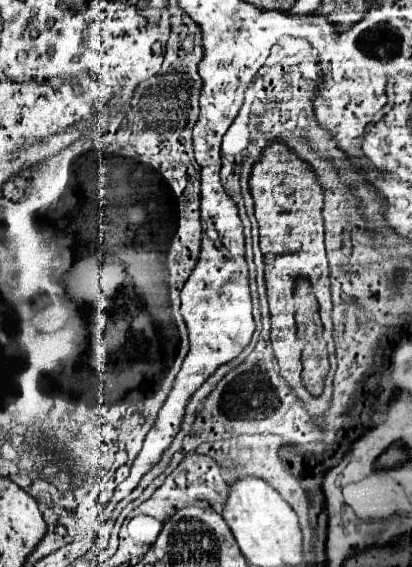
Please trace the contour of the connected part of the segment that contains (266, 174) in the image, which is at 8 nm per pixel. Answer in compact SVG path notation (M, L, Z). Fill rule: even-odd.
M274 140L270 142L260 160L254 162L252 174L248 180L250 194L254 198L256 220L260 226L260 248L264 254L264 272L266 272L266 286L268 286L268 304L270 304L270 318L272 318L272 348L276 360L280 364L280 376L296 390L298 398L304 400L312 418L318 418L328 408L330 392L324 388L320 396L312 396L302 384L302 364L300 352L302 344L296 336L296 322L294 322L294 300L292 288L296 276L306 276L312 282L314 294L318 302L324 302L322 308L322 322L324 322L324 340L330 344L330 372L334 376L334 342L332 342L332 320L330 320L330 278L328 278L328 260L324 250L324 220L322 220L322 206L324 206L324 188L306 160L300 160L292 148L284 142Z

